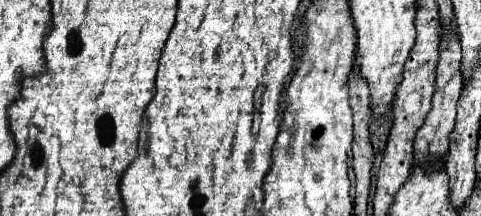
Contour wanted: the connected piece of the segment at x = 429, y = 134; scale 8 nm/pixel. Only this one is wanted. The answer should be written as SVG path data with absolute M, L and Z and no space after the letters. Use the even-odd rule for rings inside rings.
M457 24L441 30L441 44L439 44L439 64L437 64L437 80L435 80L435 94L433 94L433 108L417 130L415 136L415 164L429 164L431 156L445 156L449 148L449 134L455 126L455 104L461 96L463 80L461 80L461 44L457 44Z

